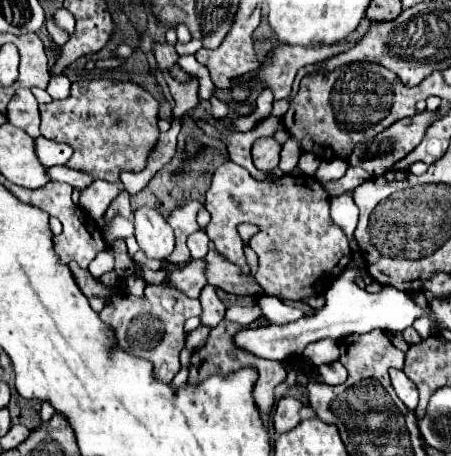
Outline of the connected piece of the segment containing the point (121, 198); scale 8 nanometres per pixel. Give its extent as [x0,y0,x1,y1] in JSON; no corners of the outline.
[104,190,133,225]

